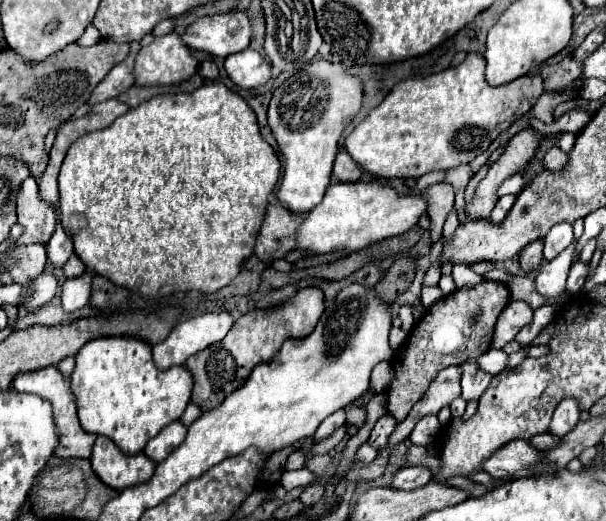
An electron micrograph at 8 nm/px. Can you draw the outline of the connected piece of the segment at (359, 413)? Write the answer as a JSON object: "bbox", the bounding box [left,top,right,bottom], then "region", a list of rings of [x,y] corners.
{"bbox":[345,406,365,426],"region":[[[345,406],[345,414],[347,414],[347,422],[355,424],[355,426],[363,426],[365,422],[365,408],[363,406]]]}

